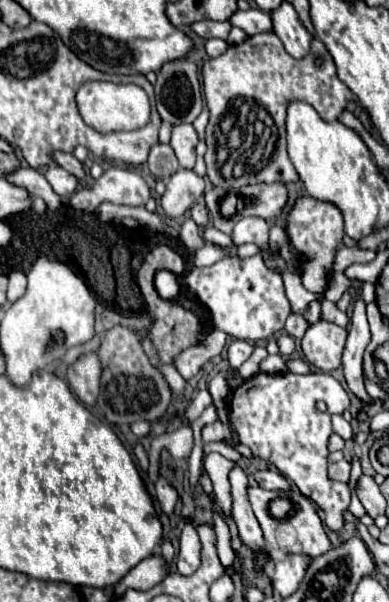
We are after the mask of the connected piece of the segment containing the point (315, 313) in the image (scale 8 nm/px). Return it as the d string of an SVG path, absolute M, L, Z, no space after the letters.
M313 302L305 312L305 318L309 320L311 326L301 340L301 348L311 366L323 372L333 372L341 366L341 354L345 348L347 330L339 328L337 324L321 320L319 314L321 304Z

